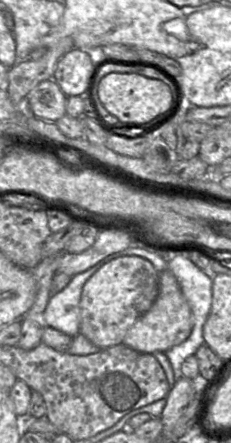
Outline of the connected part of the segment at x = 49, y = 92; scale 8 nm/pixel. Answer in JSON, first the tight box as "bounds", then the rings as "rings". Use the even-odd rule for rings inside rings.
{"bounds":[27,80,67,122],"rings":[[[45,80],[27,96],[35,117],[48,122],[56,122],[67,112],[67,96],[53,80]]]}

